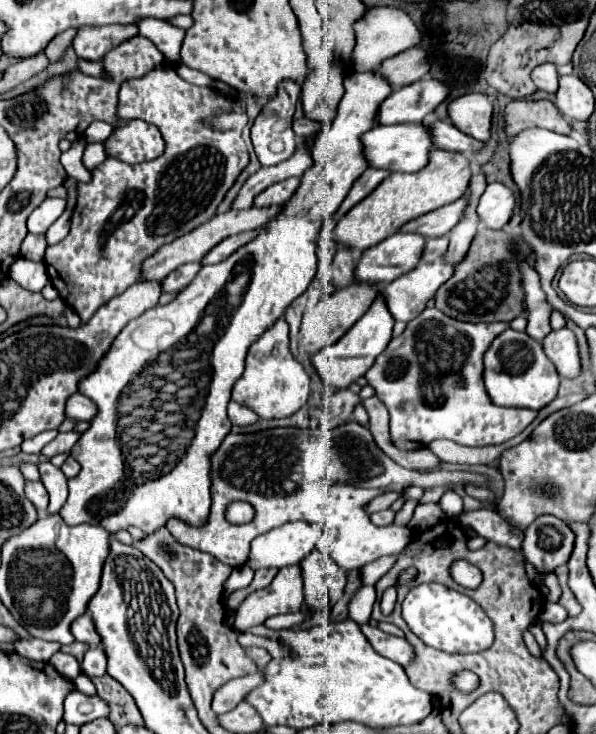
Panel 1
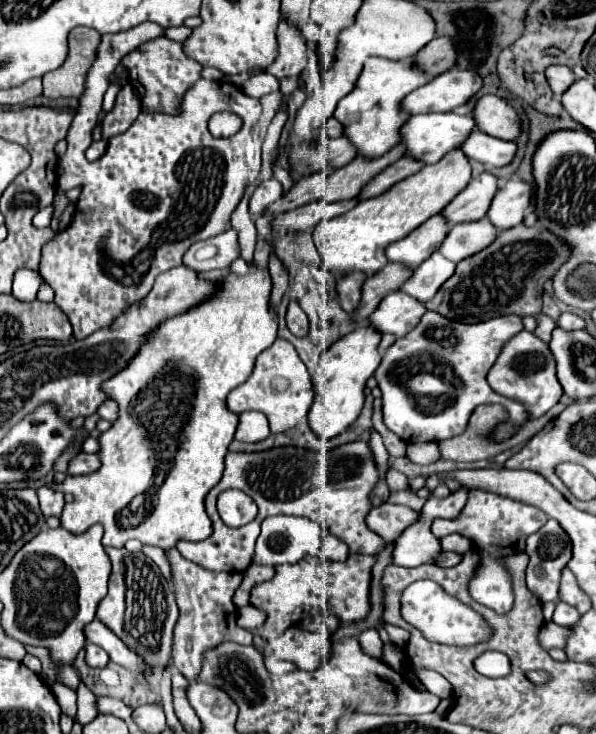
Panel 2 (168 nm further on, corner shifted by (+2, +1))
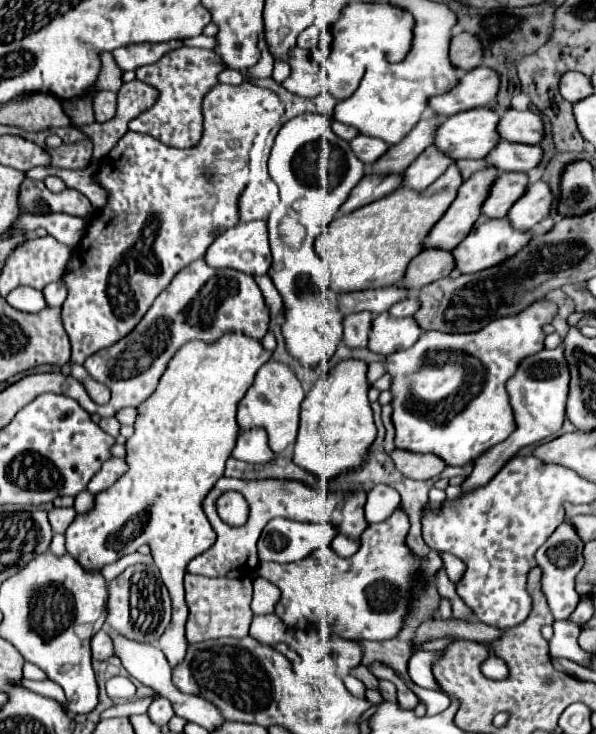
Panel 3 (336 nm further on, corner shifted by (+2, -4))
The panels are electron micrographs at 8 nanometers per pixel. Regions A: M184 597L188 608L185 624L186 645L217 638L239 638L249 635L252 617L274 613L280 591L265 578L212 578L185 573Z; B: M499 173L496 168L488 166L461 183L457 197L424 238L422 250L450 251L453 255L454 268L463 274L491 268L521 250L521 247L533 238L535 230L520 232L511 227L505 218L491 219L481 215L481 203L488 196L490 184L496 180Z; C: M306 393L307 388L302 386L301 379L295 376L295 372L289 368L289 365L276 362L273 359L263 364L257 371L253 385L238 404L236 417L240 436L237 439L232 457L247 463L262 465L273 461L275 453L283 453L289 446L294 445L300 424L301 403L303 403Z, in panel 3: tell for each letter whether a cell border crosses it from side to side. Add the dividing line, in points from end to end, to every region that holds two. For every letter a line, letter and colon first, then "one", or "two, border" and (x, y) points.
A: two, border (253, 579), (253, 590), (249, 606), (254, 614)
B: two, border (480, 214), (462, 240), (450, 251)
C: two, border (240, 433), (250, 427), (262, 427), (267, 434), (268, 447), (274, 453)

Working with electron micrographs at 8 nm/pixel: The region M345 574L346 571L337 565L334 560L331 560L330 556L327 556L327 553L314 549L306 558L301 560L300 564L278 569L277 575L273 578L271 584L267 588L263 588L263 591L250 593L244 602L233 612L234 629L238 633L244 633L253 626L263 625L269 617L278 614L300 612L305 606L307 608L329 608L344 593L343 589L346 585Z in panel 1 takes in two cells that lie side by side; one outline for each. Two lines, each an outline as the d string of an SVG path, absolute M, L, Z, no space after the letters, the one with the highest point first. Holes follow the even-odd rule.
M314 549L301 560L304 607L329 608L344 593L346 571L327 553Z
M300 566L278 569L277 575L263 591L250 593L233 612L234 629L247 632L251 627L263 625L269 617L300 612L304 608L302 572Z

